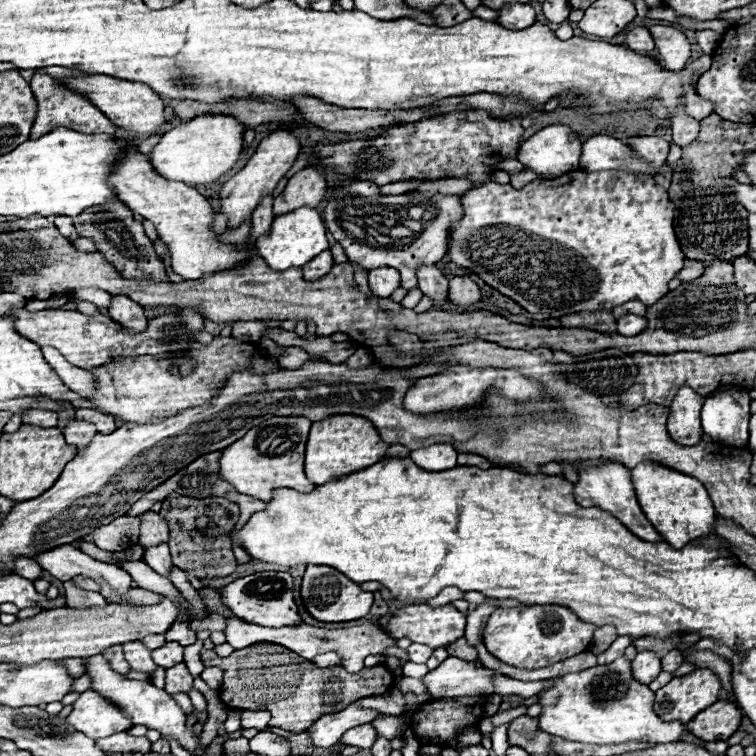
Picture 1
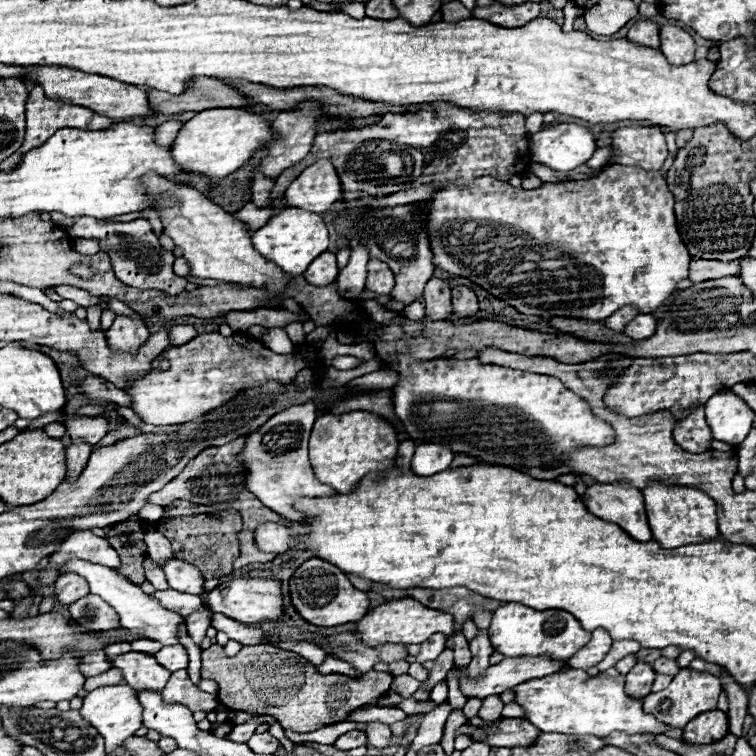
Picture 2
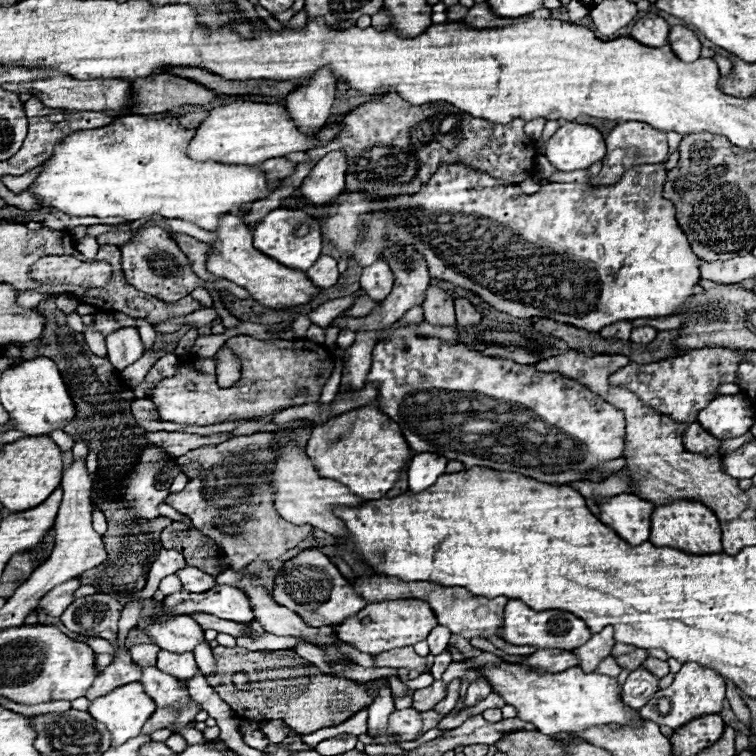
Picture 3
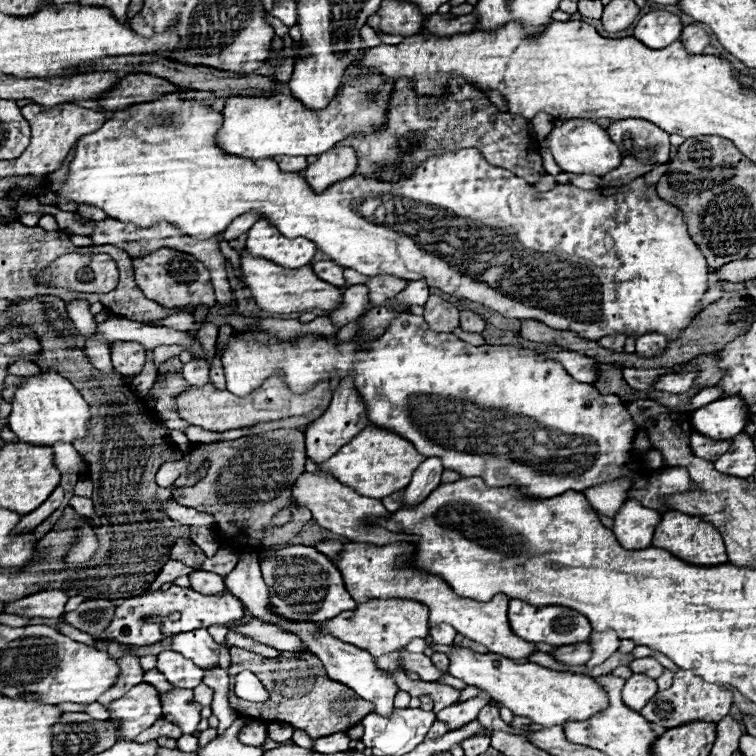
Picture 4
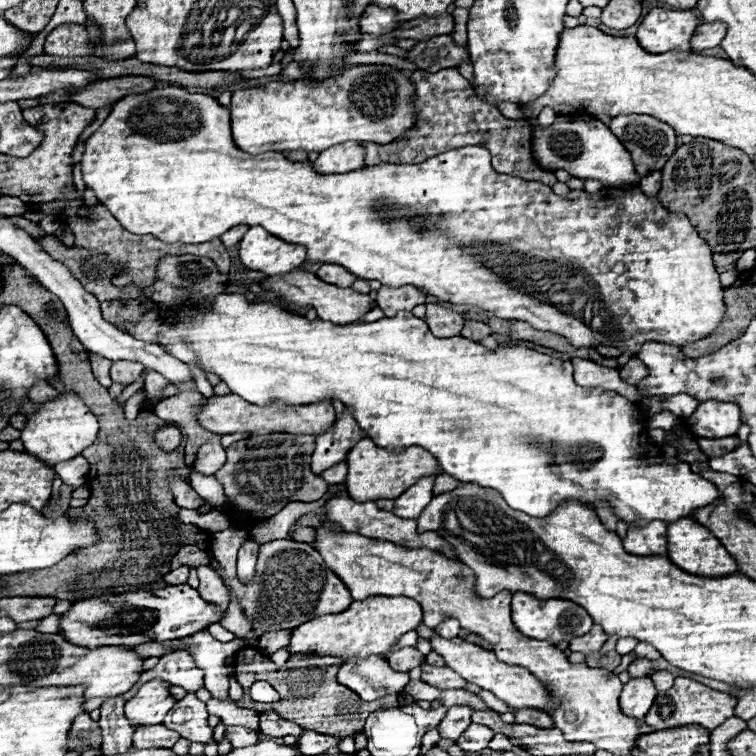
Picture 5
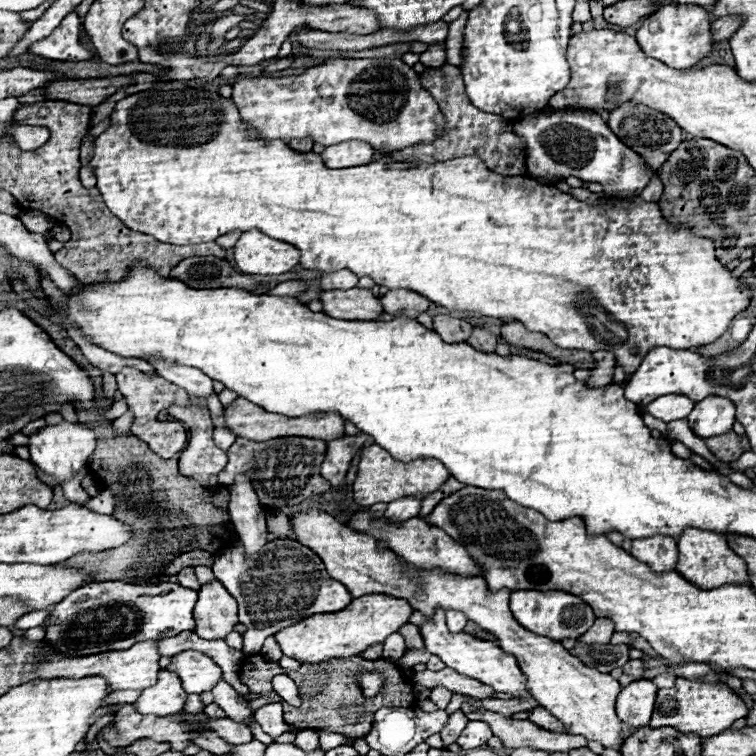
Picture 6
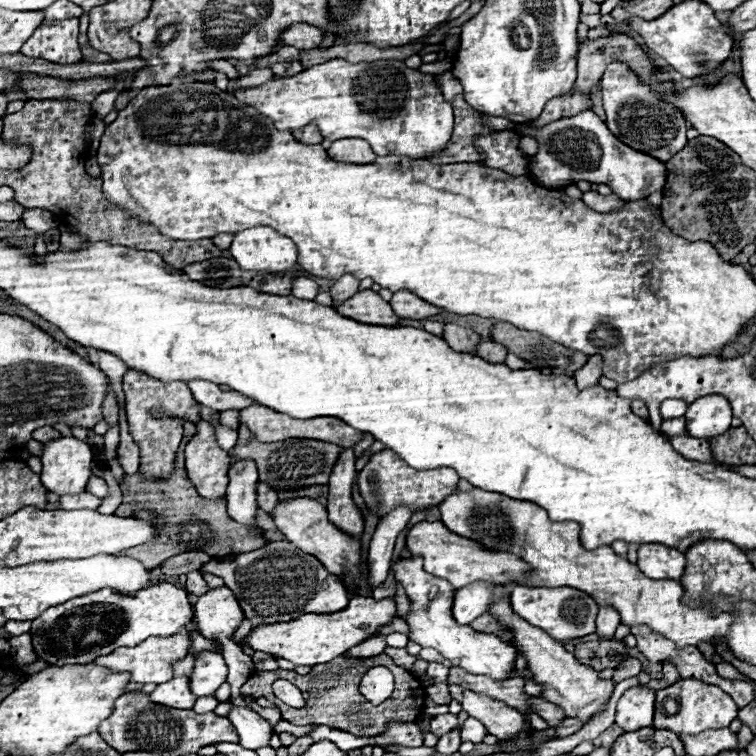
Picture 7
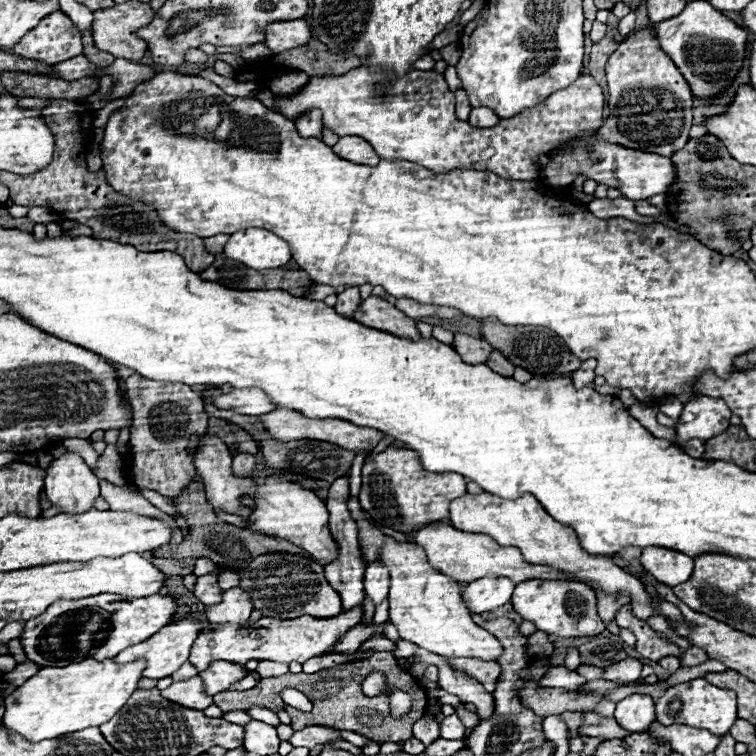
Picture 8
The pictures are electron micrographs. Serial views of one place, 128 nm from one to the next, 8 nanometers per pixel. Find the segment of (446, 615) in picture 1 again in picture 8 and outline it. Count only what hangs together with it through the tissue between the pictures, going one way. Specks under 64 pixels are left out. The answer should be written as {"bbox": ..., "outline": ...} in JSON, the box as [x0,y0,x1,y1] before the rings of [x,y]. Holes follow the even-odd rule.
{"bbox":[190,608,364,670],"outline":[[[352,608],[348,612],[338,614],[336,618],[312,618],[312,616],[300,616],[294,620],[278,620],[278,618],[260,618],[258,622],[250,624],[246,622],[244,626],[206,626],[200,636],[196,638],[192,652],[190,652],[190,662],[198,668],[204,670],[212,660],[226,660],[232,664],[246,664],[248,660],[274,660],[274,662],[300,662],[304,664],[306,660],[314,656],[324,656],[330,654],[332,648],[338,644],[338,640],[354,626],[362,624],[364,612],[362,608]]]}

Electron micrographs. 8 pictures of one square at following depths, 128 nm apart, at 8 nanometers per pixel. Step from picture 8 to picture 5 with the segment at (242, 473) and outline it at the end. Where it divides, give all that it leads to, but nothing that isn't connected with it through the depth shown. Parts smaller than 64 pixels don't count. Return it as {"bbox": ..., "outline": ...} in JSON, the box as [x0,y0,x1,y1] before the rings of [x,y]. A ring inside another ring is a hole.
{"bbox":[236,540,258,582],"outline":[[[246,540],[240,546],[238,552],[238,562],[236,562],[236,576],[240,582],[252,582],[254,574],[256,574],[256,558],[258,558],[258,542],[254,540]]]}

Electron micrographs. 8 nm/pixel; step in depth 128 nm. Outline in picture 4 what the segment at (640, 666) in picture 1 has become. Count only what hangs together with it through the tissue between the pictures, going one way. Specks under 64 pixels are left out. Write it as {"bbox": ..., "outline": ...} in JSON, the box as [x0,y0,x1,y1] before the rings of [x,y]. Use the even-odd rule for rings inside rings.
{"bbox":[622,674,658,710],"outline":[[[632,674],[626,680],[626,686],[622,690],[622,700],[632,710],[642,710],[644,704],[658,692],[656,680],[648,678],[646,674]]]}

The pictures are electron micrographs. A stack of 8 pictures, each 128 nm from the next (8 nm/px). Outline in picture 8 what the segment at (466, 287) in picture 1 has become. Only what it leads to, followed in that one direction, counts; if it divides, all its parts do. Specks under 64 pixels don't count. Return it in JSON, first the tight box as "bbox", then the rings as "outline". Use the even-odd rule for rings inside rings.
{"bbox":[486,350,514,376],"outline":[[[492,350],[492,354],[490,354],[490,358],[486,360],[486,364],[488,364],[494,372],[504,374],[504,376],[512,376],[512,372],[514,372],[512,362],[508,362],[508,358],[504,358],[498,350]]]}

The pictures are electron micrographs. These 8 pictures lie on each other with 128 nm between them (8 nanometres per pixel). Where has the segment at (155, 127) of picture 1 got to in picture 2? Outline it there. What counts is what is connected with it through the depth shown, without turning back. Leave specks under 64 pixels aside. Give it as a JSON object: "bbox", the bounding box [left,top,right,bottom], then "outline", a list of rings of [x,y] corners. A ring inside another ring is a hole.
{"bbox":[24,68,152,122],"outline":[[[30,68],[30,72],[24,76],[34,80],[36,84],[44,86],[44,92],[52,100],[64,100],[68,104],[78,104],[84,108],[90,108],[98,114],[104,114],[116,122],[128,122],[130,118],[148,118],[152,116],[152,108],[148,102],[148,92],[142,88],[136,88],[126,82],[116,82],[112,78],[100,78],[100,74],[84,74],[80,70],[68,70],[68,68]]]}

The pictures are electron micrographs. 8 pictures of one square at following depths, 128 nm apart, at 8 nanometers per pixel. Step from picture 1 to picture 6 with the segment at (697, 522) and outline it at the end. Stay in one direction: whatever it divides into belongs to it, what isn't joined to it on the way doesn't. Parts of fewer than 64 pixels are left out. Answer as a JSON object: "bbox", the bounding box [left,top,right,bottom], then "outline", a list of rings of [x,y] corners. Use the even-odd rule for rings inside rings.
{"bbox":[676,528,748,588],"outline":[[[686,528],[678,536],[678,564],[676,570],[700,588],[716,588],[722,584],[748,584],[746,562],[734,554],[734,550],[726,544],[726,538],[716,532],[700,530],[700,528]]]}

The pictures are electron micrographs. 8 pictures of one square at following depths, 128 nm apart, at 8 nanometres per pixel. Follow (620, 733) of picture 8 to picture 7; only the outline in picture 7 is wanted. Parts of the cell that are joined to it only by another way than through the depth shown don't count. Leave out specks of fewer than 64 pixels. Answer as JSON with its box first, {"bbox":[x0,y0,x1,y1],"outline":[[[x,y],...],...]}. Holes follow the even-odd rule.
{"bbox":[550,718,582,738],"outline":[[[566,718],[566,720],[562,720],[558,726],[550,726],[550,728],[558,734],[558,738],[566,738],[566,736],[572,736],[574,732],[578,732],[582,726],[580,726],[580,722]]]}

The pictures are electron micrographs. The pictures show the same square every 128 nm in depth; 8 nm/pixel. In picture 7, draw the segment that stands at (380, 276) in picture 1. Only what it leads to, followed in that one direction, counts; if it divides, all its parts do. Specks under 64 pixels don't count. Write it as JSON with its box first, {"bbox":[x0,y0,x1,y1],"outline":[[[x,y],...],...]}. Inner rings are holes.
{"bbox":[390,290,442,320],"outline":[[[408,290],[394,292],[390,306],[398,318],[410,318],[410,320],[422,320],[422,318],[428,318],[428,316],[442,312],[436,306],[420,300],[416,294],[412,294]]]}

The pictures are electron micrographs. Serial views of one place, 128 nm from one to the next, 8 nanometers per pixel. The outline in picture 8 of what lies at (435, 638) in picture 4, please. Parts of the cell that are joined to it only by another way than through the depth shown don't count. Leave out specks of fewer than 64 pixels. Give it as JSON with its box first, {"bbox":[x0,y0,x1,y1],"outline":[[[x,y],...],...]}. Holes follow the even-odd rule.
{"bbox":[462,578,514,614],"outline":[[[480,578],[480,582],[466,584],[462,600],[470,614],[482,614],[510,602],[512,592],[514,586],[508,582],[508,578]]]}

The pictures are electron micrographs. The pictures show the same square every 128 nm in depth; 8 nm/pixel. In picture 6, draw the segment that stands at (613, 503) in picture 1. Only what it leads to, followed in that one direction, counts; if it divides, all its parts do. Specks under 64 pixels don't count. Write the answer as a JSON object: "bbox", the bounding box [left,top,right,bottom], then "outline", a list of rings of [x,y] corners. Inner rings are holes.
{"bbox":[630,534,678,572],"outline":[[[662,534],[632,540],[630,554],[636,556],[640,562],[648,564],[654,572],[674,570],[678,562],[676,540],[672,536],[662,536]]]}

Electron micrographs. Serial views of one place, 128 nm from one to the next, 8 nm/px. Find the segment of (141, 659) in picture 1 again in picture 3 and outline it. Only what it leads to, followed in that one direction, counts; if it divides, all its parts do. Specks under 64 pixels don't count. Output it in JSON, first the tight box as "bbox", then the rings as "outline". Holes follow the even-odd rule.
{"bbox":[87,637,188,710],"outline":[[[92,637],[87,644],[96,654],[109,653],[116,656],[116,648],[105,639]],[[144,666],[142,678],[138,682],[144,686],[144,692],[156,702],[158,708],[172,706],[180,710],[184,708],[184,702],[188,702],[188,694],[184,688],[180,688],[178,680],[156,670],[156,666]]]}

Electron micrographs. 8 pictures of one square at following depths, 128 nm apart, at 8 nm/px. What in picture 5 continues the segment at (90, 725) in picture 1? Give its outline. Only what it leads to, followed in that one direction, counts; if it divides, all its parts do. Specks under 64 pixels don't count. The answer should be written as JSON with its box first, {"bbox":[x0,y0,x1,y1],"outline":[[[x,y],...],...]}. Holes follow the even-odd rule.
{"bbox":[124,678,176,726],"outline":[[[162,678],[146,682],[134,698],[124,706],[124,714],[134,726],[162,724],[164,716],[172,710],[176,700],[170,696],[168,684]]]}

